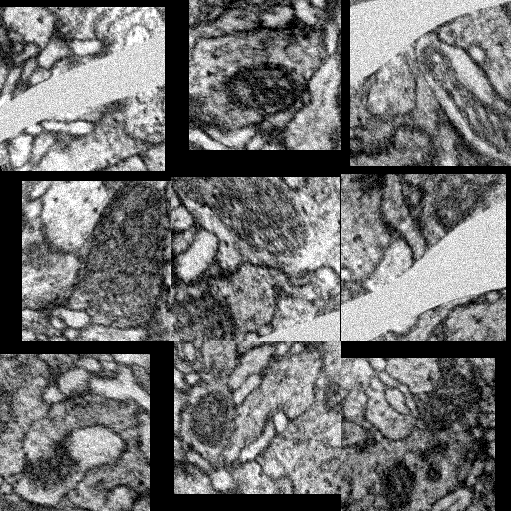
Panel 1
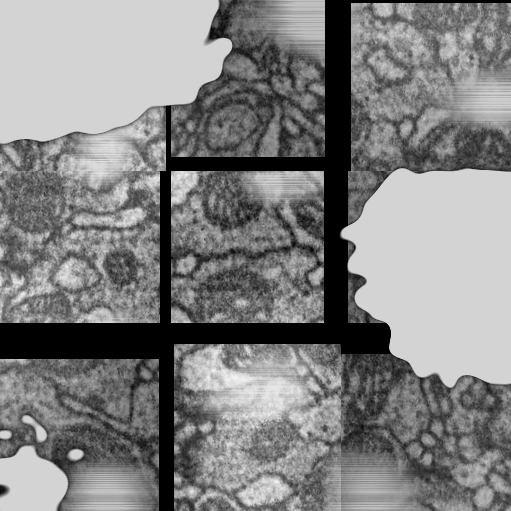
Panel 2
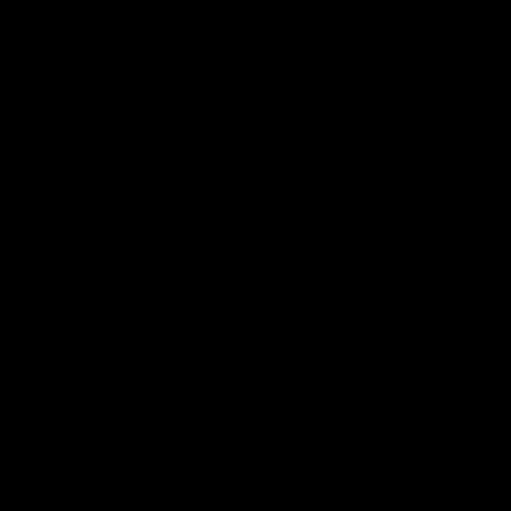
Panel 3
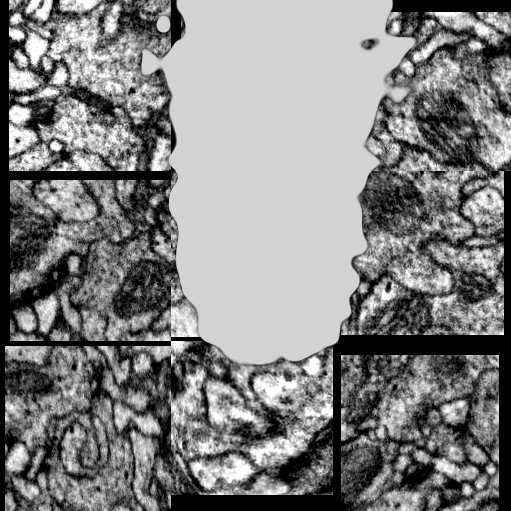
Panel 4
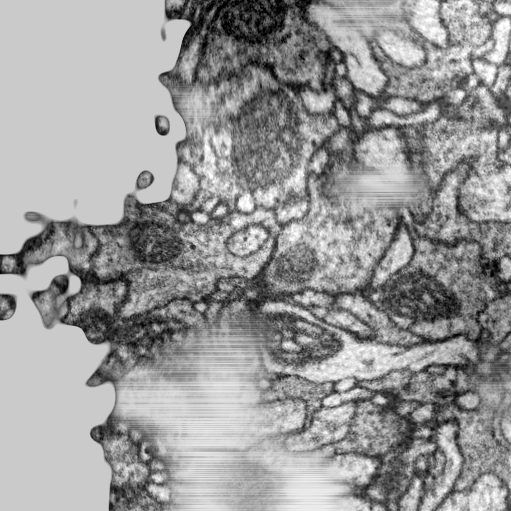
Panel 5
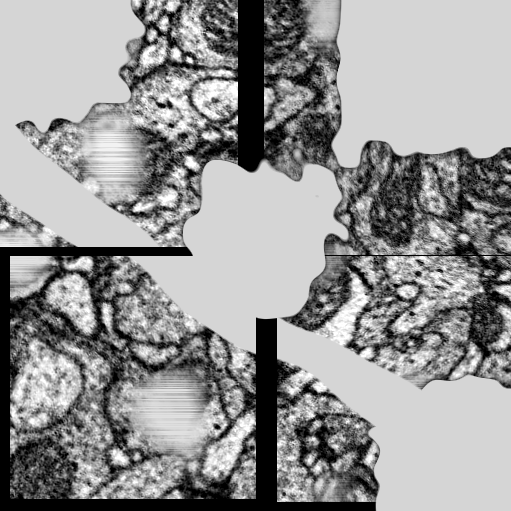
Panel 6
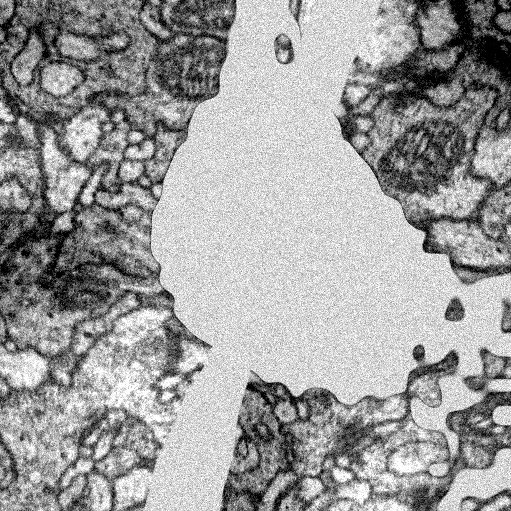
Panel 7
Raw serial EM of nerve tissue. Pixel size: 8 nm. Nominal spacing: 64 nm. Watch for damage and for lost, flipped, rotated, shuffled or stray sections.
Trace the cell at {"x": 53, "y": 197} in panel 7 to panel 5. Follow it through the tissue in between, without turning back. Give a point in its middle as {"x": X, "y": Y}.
{"x": 385, "y": 153}

